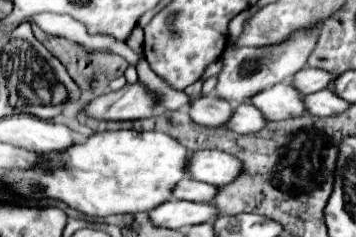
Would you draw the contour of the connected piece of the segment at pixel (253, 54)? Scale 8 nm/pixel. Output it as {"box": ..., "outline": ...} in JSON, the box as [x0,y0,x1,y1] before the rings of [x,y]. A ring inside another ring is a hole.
{"box":[214,29,320,103],"outline":[[[310,29],[308,33],[294,33],[286,43],[280,43],[274,47],[244,47],[244,49],[224,51],[222,55],[224,67],[222,67],[222,73],[218,75],[218,85],[214,89],[216,97],[226,101],[246,103],[256,93],[292,77],[296,71],[300,71],[306,65],[306,59],[316,45],[318,31],[320,29]]]}

